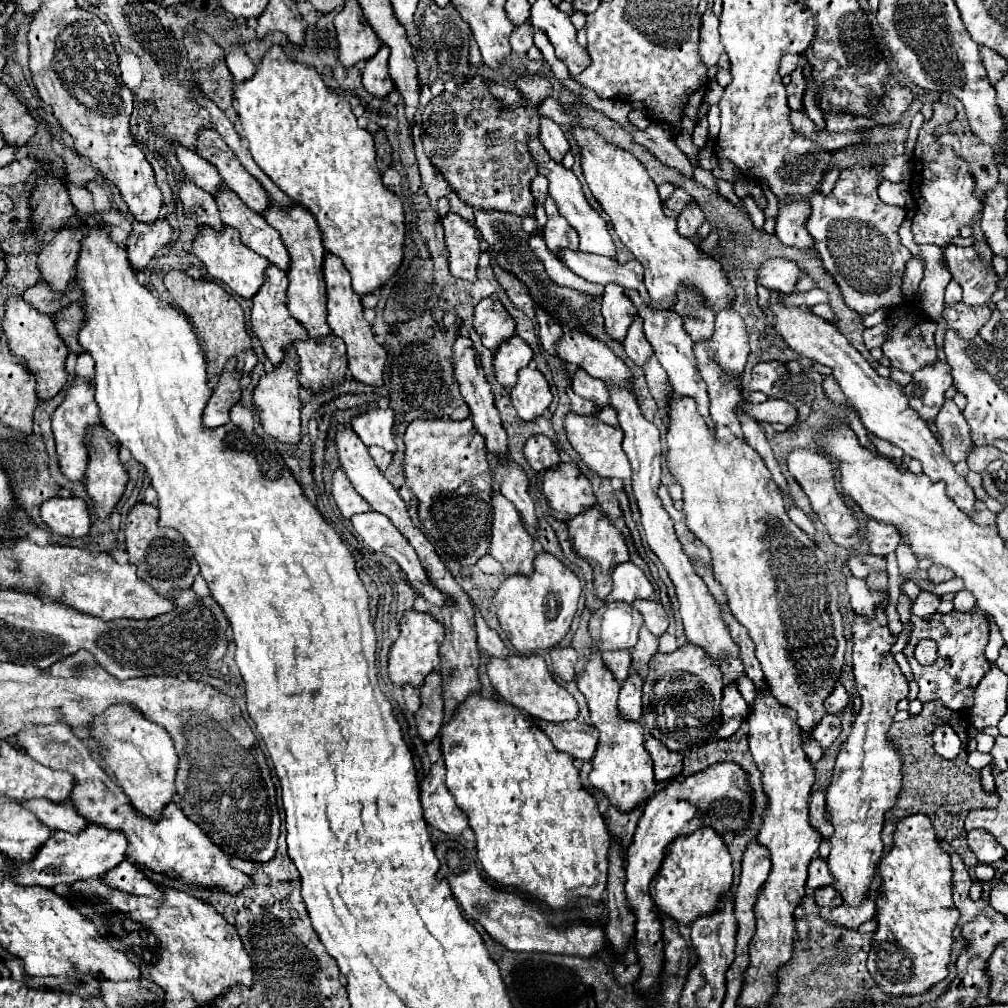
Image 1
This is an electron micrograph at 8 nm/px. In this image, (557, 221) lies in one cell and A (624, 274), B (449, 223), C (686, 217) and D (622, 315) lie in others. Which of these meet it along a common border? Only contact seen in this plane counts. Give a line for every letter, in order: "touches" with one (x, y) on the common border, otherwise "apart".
A: touches (568, 249)
B: apart
C: apart
D: apart

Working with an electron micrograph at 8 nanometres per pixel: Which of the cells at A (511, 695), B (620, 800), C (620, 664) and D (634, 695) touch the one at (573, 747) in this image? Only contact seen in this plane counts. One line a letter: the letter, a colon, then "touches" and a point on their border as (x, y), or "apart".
A: touches (555, 722)
B: touches (597, 741)
C: apart
D: apart

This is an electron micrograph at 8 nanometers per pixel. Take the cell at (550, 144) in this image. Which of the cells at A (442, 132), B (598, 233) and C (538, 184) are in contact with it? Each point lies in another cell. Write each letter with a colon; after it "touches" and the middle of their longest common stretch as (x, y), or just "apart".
A: touches (539, 127)
B: touches (547, 152)
C: apart

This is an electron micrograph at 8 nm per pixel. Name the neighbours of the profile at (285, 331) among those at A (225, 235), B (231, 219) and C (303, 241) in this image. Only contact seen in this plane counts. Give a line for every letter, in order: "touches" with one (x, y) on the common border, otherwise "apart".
A: touches (262, 284)
B: touches (278, 268)
C: touches (289, 309)

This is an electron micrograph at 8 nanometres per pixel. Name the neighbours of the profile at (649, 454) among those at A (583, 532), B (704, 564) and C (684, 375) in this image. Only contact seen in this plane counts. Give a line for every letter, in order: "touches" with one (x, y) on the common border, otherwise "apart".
A: apart
B: touches (683, 549)
C: apart

